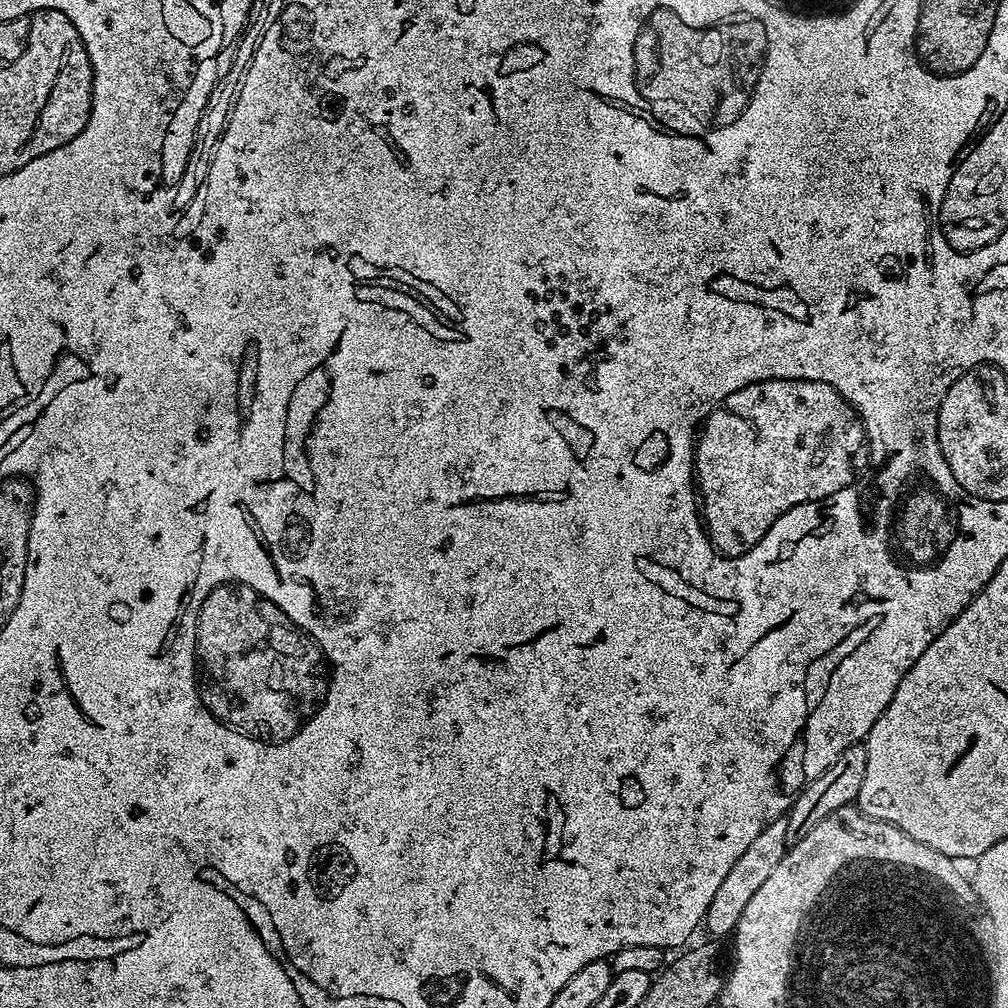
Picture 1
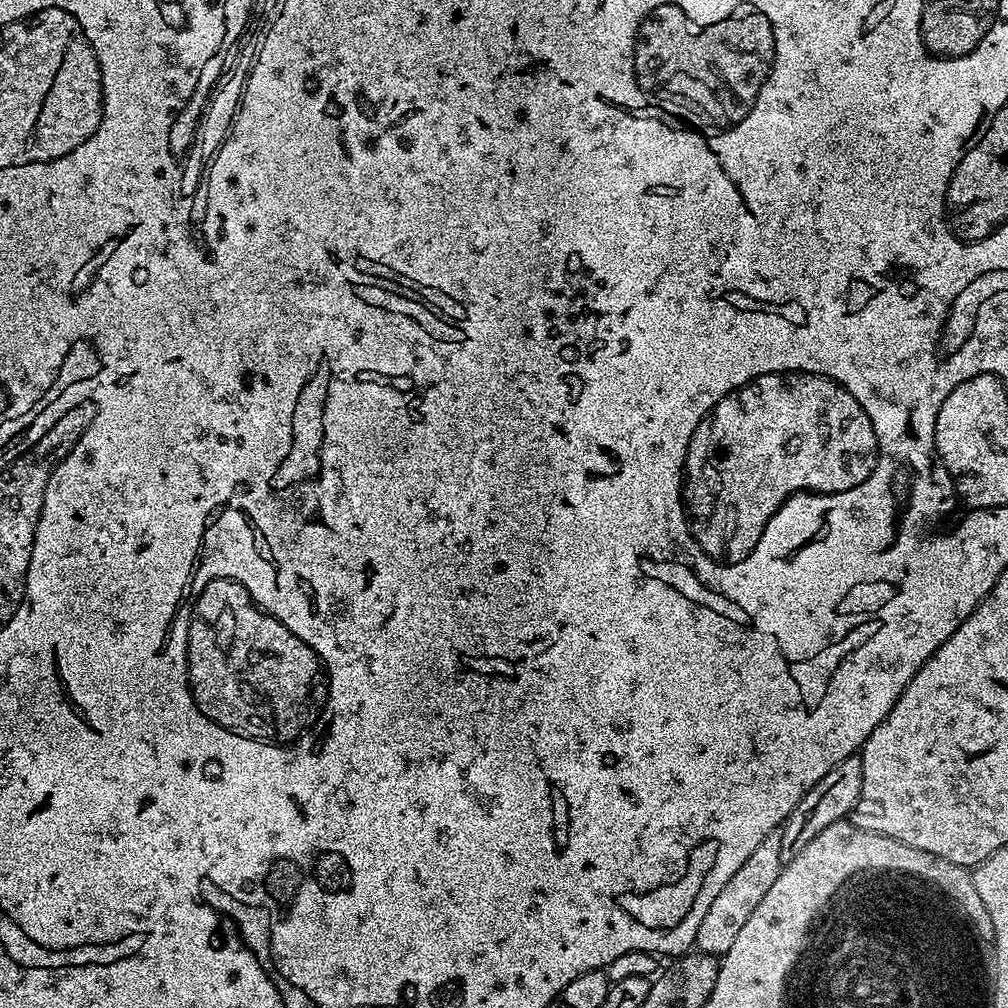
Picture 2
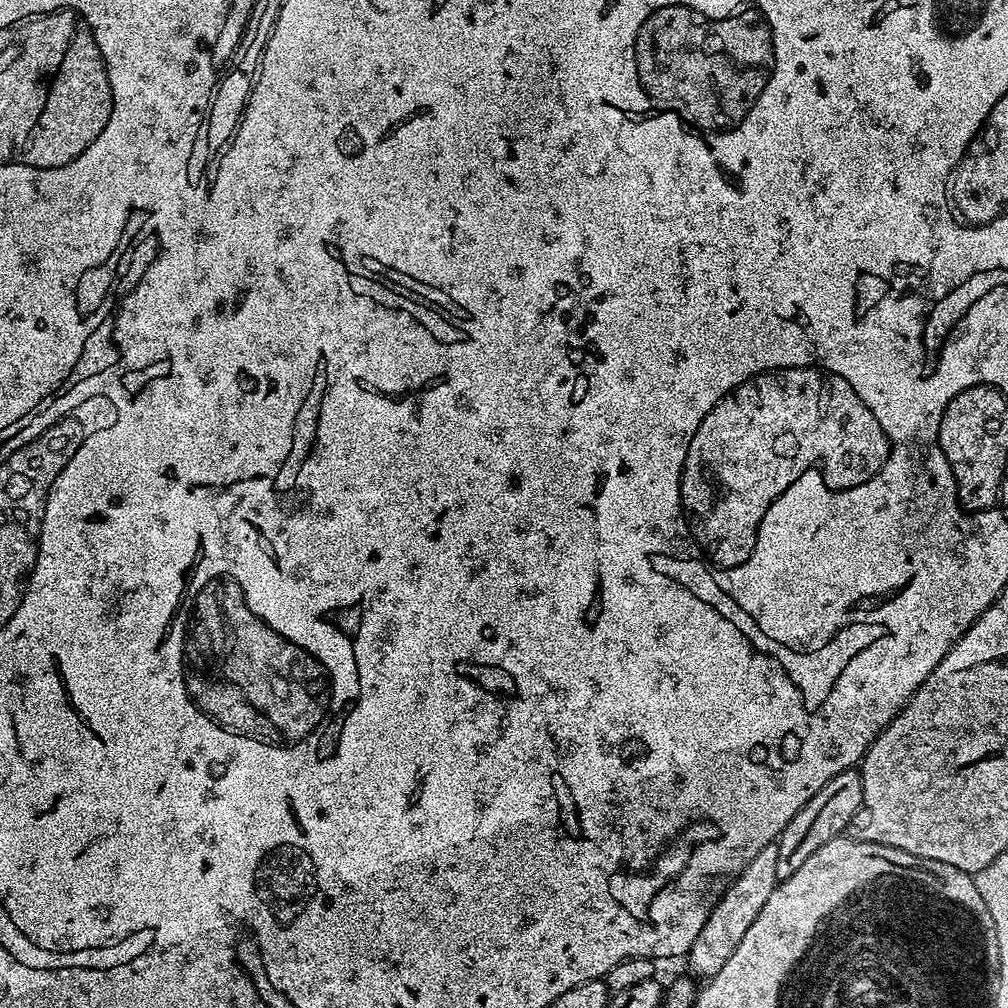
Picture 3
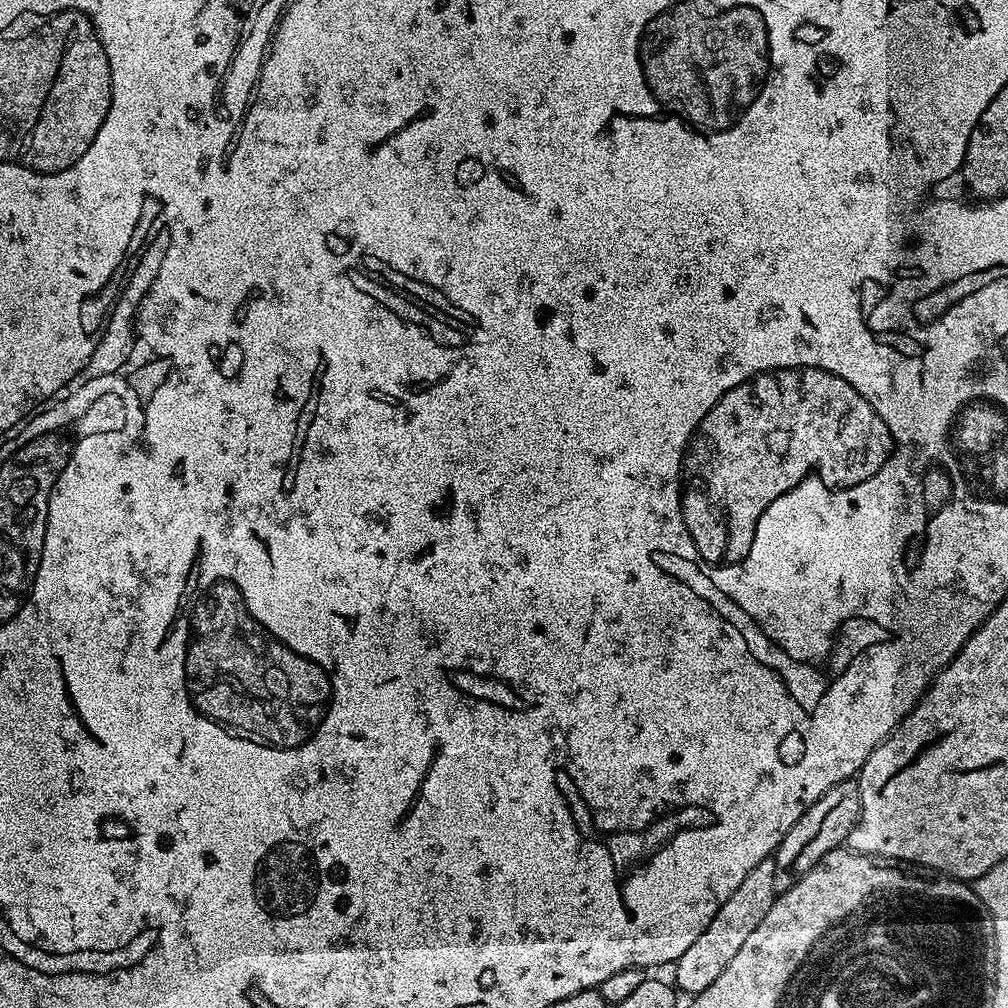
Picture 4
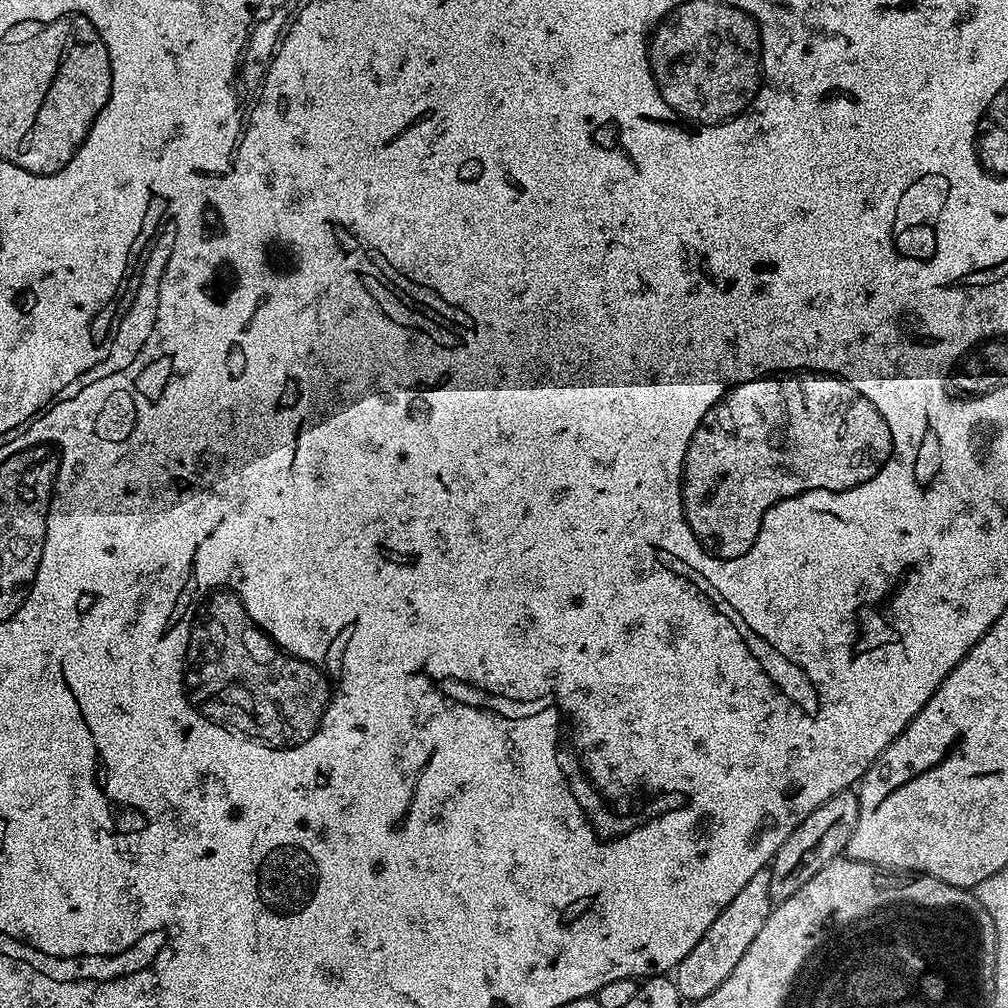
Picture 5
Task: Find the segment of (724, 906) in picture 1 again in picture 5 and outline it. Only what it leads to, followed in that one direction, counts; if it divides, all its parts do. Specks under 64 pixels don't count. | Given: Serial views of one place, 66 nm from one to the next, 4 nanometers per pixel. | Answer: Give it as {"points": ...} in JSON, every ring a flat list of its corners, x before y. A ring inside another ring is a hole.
{"points":[[763,868,758,870,758,874,754,874,754,878,750,878,750,882,746,882,746,886,742,886,734,902,730,902,730,906,726,906,726,910,722,910,722,914,714,918,710,930,706,930,698,946,694,946,694,950,690,950,690,954,686,954,686,958,682,958,680,965,674,969,681,1001,695,1002,706,998,714,994,714,990,718,990,718,986,722,986,726,978,730,978,730,970,734,970,734,966,738,966,742,959,742,954,750,950,750,942,758,938,758,930,765,925,766,918,770,918,773,907,770,898,770,871]]}

